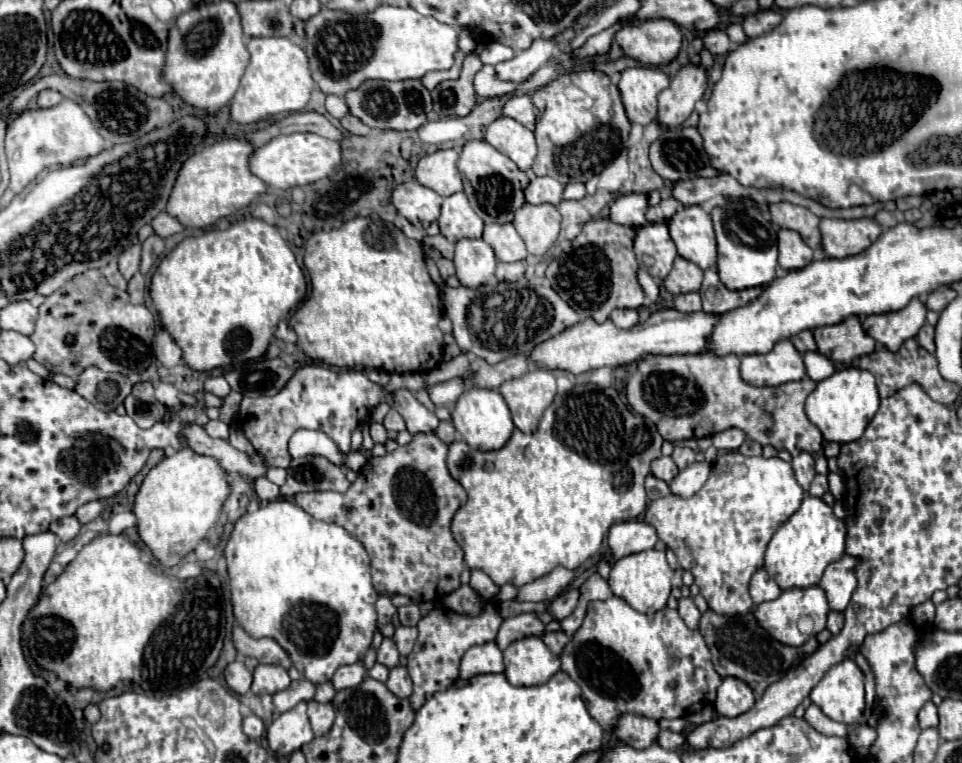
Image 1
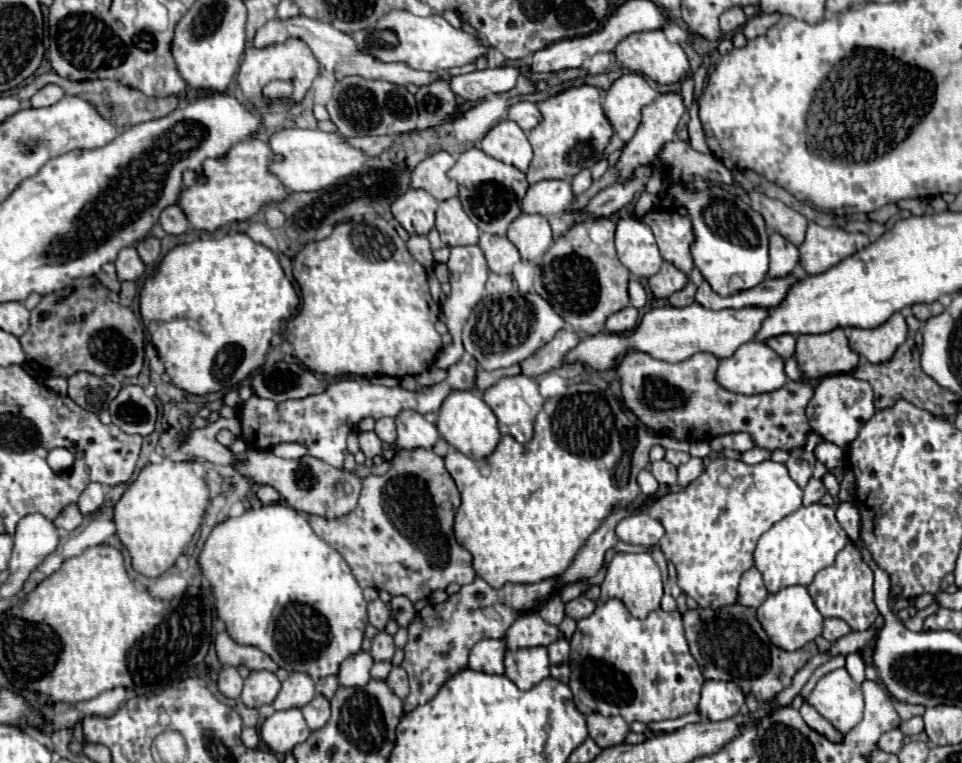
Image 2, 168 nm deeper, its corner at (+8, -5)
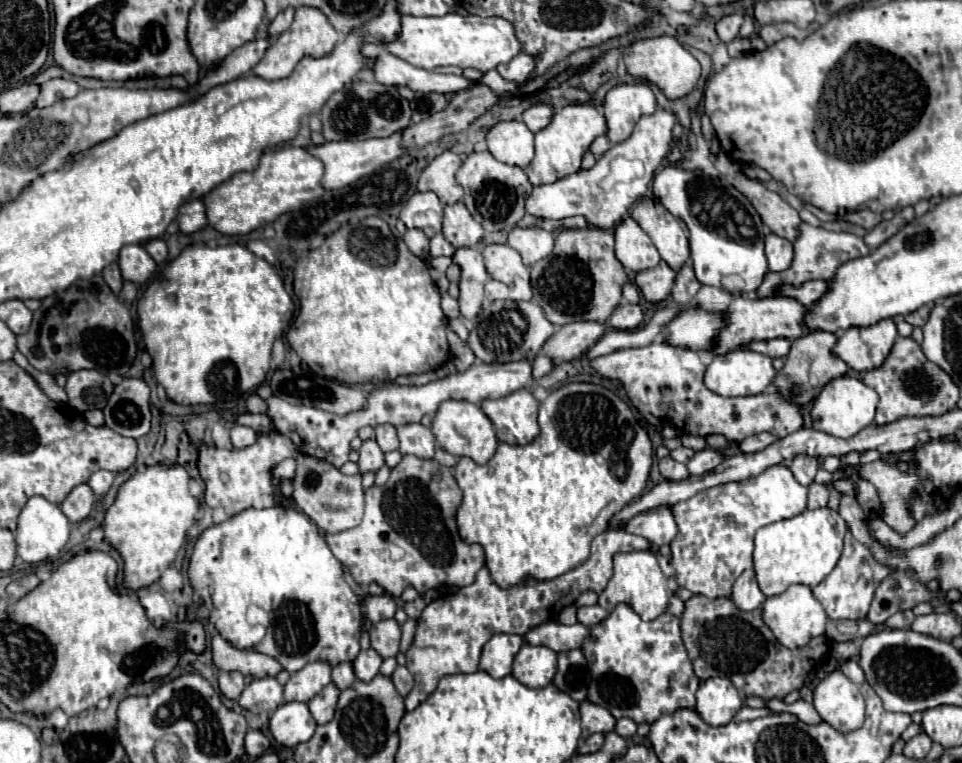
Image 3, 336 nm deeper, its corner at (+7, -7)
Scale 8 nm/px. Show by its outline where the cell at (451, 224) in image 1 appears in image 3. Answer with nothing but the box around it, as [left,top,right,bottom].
[443,202,485,248]

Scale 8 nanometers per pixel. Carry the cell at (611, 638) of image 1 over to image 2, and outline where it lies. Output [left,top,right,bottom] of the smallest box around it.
[570,600,704,724]

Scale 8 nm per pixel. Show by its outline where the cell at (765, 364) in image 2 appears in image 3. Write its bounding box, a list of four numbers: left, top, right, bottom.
[705,350,775,396]

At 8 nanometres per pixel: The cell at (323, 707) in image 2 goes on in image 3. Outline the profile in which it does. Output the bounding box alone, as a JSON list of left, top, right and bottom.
[307,684,339,726]

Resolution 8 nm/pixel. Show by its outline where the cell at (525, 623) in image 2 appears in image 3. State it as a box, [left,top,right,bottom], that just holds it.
[525,622,589,652]

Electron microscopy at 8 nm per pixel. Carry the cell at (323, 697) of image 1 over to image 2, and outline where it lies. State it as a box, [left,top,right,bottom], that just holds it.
[316,676,338,700]

